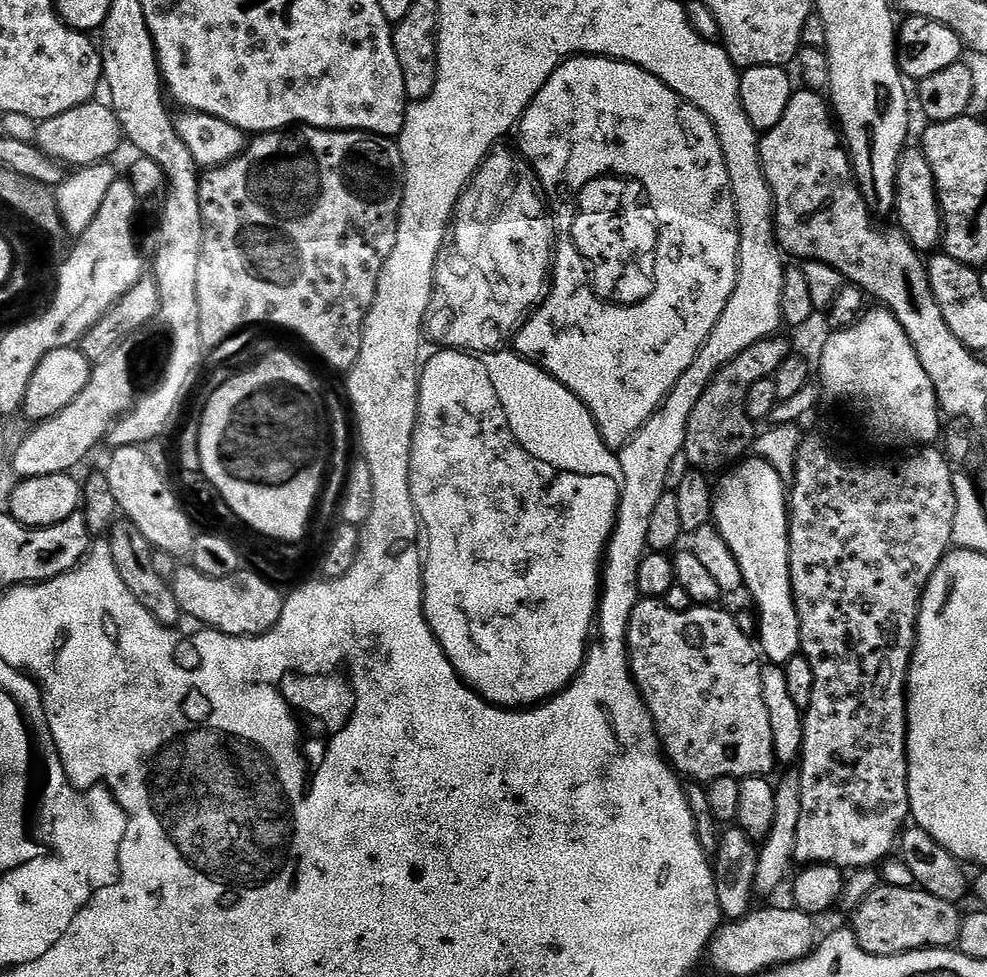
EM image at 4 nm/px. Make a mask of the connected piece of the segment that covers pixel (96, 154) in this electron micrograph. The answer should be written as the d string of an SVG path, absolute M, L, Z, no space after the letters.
M104 102L96 103L74 106L74 110L66 110L66 114L39 121L36 126L35 144L50 158L73 169L87 168L89 164L98 164L112 158L108 156L114 155L120 144L122 145L122 130L111 107Z

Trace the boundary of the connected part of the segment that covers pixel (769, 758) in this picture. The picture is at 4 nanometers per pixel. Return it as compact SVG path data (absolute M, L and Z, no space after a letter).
M641 598L634 606L634 614L630 616L628 627L628 669L632 671L632 680L640 690L644 705L652 716L656 727L656 737L660 740L660 747L666 753L667 759L681 777L692 782L707 782L732 776L742 781L748 776L767 777L772 767L777 767L778 761L772 750L772 735L770 734L769 715L762 702L762 667L761 657L758 655L757 645L753 637L739 629L736 616L731 612L723 612L720 606L688 606L685 612L675 612L667 608L660 600Z

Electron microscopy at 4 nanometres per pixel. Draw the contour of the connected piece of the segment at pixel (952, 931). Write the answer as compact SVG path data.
M881 883L850 916L858 946L871 956L901 956L924 948L952 948L960 938L961 909L915 886Z

